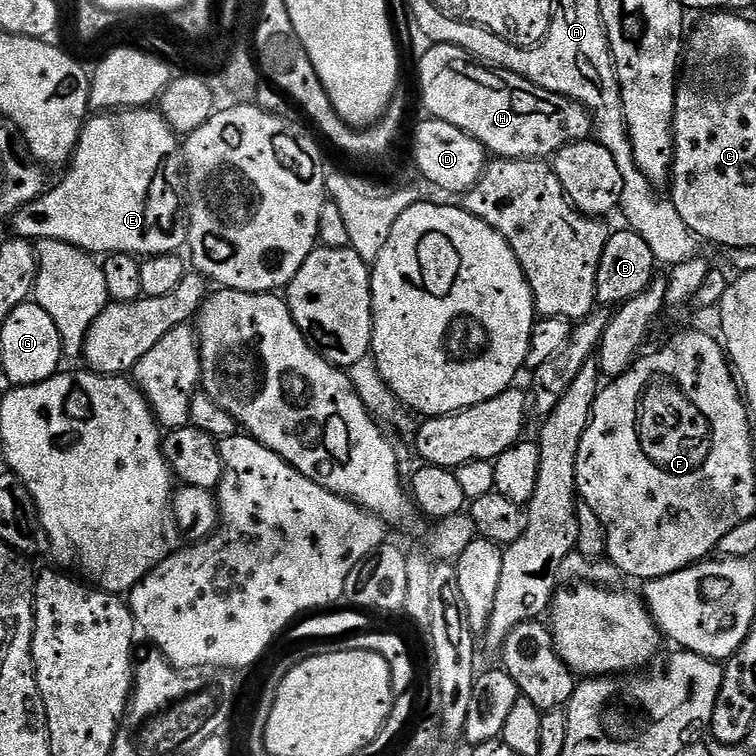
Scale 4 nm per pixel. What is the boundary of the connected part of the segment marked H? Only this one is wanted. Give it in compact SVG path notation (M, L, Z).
M432 44L420 56L420 96L424 99L424 108L429 117L433 120L450 122L450 126L458 126L466 134L474 137L483 148L488 149L493 157L503 158L506 160L535 160L537 158L552 158L560 148L565 148L568 144L573 144L575 140L587 140L593 135L594 121L591 112L587 108L572 100L568 96L563 96L557 92L546 90L534 82L530 82L526 77L520 76L517 72L510 72L507 68L495 69L491 66L485 66L481 61L472 57L466 50L462 50L453 44Z

